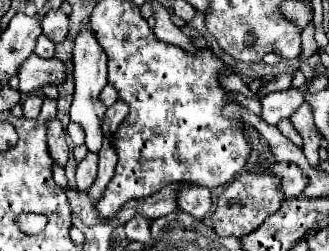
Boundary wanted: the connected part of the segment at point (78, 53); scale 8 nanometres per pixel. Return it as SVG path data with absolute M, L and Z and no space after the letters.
M86 25L86 27L82 27L82 31L74 43L74 85L76 85L76 91L74 91L74 101L70 107L70 121L82 125L82 129L86 133L84 145L88 147L88 151L94 151L94 153L100 151L102 139L104 139L102 123L104 123L106 105L102 103L100 93L106 87L106 83L108 83L106 81L106 53L98 45L92 29Z

